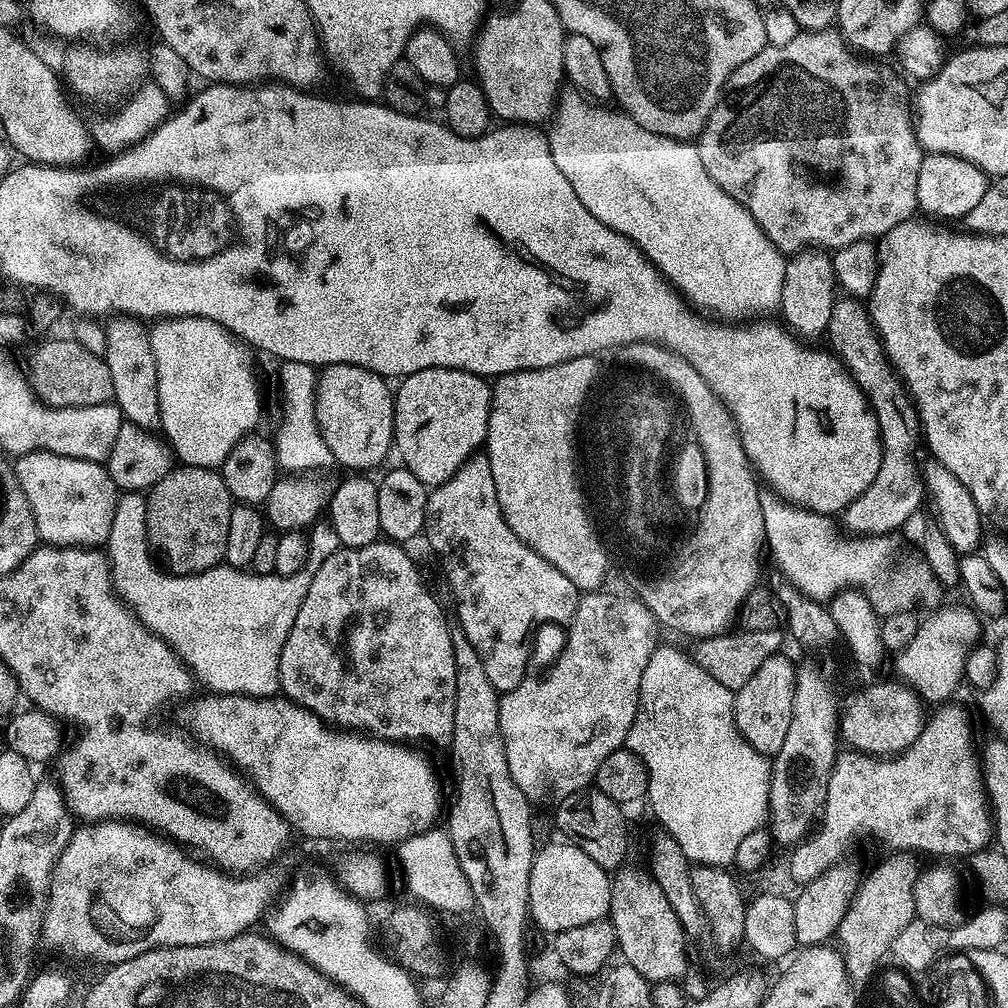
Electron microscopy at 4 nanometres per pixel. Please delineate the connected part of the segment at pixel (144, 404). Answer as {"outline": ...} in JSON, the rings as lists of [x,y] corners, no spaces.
{"outline":[[[115,317],[105,327],[106,354],[104,361],[110,366],[110,378],[114,378],[114,404],[120,409],[127,423],[156,430],[160,425],[160,402],[158,400],[158,366],[154,366],[154,350],[149,329],[131,317]]]}

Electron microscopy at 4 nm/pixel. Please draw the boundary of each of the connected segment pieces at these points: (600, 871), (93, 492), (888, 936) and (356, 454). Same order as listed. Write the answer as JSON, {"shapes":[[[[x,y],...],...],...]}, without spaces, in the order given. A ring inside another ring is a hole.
{"shapes":[[[[571,842],[548,844],[539,849],[532,857],[530,866],[530,902],[528,911],[533,925],[544,932],[555,934],[574,930],[574,926],[586,926],[586,922],[598,922],[605,919],[612,911],[612,876],[586,850]]],[[[28,452],[14,460],[18,480],[34,510],[36,535],[45,545],[98,546],[107,541],[114,514],[118,511],[118,489],[103,463],[82,458],[70,458],[53,452]]],[[[892,852],[888,856],[865,880],[863,877],[863,880],[857,885],[855,898],[847,907],[836,935],[838,950],[844,960],[847,972],[851,979],[858,984],[866,981],[877,970],[883,958],[885,960],[889,955],[891,944],[896,940],[896,936],[908,926],[910,921],[917,917],[914,886],[920,873],[919,857],[913,852]]],[[[329,364],[319,373],[318,381],[316,383],[316,417],[318,418],[318,424],[320,426],[320,433],[322,438],[326,442],[326,446],[330,450],[333,461],[337,465],[341,464],[344,468],[352,468],[353,473],[364,474],[369,470],[367,468],[376,468],[384,459],[387,458],[388,452],[393,451],[394,441],[392,439],[392,431],[394,430],[394,392],[390,387],[388,389],[389,381],[383,376],[379,376],[376,372],[366,370],[362,366],[350,366],[349,364]]]]}

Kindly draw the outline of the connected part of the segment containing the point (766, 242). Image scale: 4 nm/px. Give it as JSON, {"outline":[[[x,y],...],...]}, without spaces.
{"outline":[[[565,95],[559,101],[558,109],[550,124],[552,132],[550,131],[548,136],[548,145],[556,155],[558,170],[562,170],[562,174],[566,174],[566,182],[570,182],[570,186],[574,186],[574,194],[578,194],[582,206],[586,206],[586,210],[590,210],[590,214],[594,214],[594,218],[598,218],[598,222],[610,226],[610,230],[618,230],[618,234],[622,234],[636,243],[644,251],[646,259],[663,274],[664,279],[684,297],[693,309],[699,310],[701,313],[709,312],[709,314],[704,313],[709,317],[721,316],[724,320],[746,320],[744,322],[751,321],[753,318],[767,317],[764,316],[767,312],[775,313],[780,307],[782,298],[785,253],[779,252],[770,242],[770,238],[766,238],[766,234],[760,229],[758,222],[754,222],[751,214],[738,201],[732,200],[730,194],[726,194],[722,190],[722,186],[718,186],[718,182],[714,182],[714,178],[710,178],[710,174],[706,174],[706,166],[702,166],[699,147],[686,140],[671,140],[665,136],[654,134],[650,130],[638,126],[638,122],[634,122],[629,116],[624,115],[623,111],[610,112],[606,109],[608,107],[599,106],[583,95],[571,95]]]}

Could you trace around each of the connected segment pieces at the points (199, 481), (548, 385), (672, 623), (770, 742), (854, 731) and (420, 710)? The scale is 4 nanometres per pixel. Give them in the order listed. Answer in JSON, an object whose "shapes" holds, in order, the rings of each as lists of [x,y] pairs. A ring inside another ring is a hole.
{"shapes":[[[[173,467],[147,493],[146,536],[151,547],[164,555],[163,563],[178,576],[219,568],[225,563],[226,538],[234,501],[219,471],[210,468]]],[[[596,356],[570,358],[558,366],[511,372],[495,377],[492,389],[492,409],[488,419],[486,455],[490,471],[494,473],[494,490],[498,490],[498,506],[514,534],[526,542],[542,558],[546,558],[574,586],[581,590],[596,590],[610,572],[610,553],[606,548],[596,548],[588,524],[584,524],[582,506],[576,505],[576,492],[572,492],[572,468],[568,468],[568,412],[580,400],[584,384],[592,380],[592,364]]],[[[640,340],[637,344],[624,345],[618,356],[629,360],[632,363],[629,365],[655,374],[692,407],[700,444],[704,444],[704,454],[708,455],[708,508],[704,508],[704,520],[700,523],[700,548],[696,548],[696,556],[692,556],[672,580],[664,580],[664,584],[656,584],[656,588],[644,588],[639,599],[652,611],[657,625],[664,627],[665,624],[672,632],[695,638],[721,635],[737,617],[750,590],[757,587],[760,548],[762,552],[766,544],[760,501],[762,488],[756,485],[745,437],[729,406],[679,353],[662,343]]],[[[777,654],[762,662],[757,673],[746,681],[746,686],[735,689],[734,722],[742,738],[746,738],[758,754],[775,758],[778,750],[782,750],[782,741],[790,727],[790,714],[794,714],[796,669],[797,665],[791,664],[784,654]]],[[[880,680],[857,690],[853,696],[842,700],[838,721],[838,736],[853,752],[864,752],[868,756],[895,756],[911,746],[922,734],[926,719],[925,701],[903,682]]],[[[377,542],[361,548],[341,547],[322,566],[318,566],[318,574],[314,574],[314,582],[310,582],[310,590],[306,590],[306,598],[302,598],[302,607],[298,609],[298,618],[294,618],[294,626],[290,626],[290,634],[282,646],[280,655],[280,692],[287,699],[302,705],[314,715],[320,717],[325,724],[340,730],[355,730],[360,734],[376,737],[377,740],[390,740],[403,746],[420,746],[418,744],[451,745],[454,734],[454,646],[450,638],[450,620],[444,617],[436,596],[424,585],[416,564],[403,552],[396,542]]]]}

